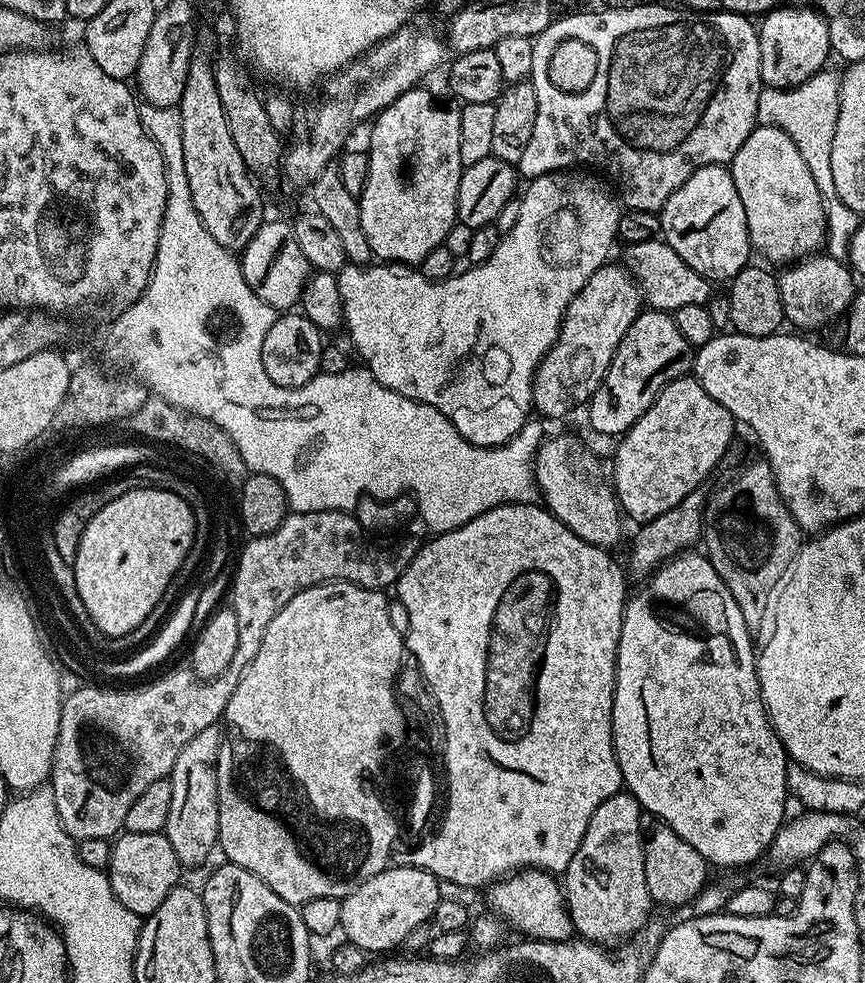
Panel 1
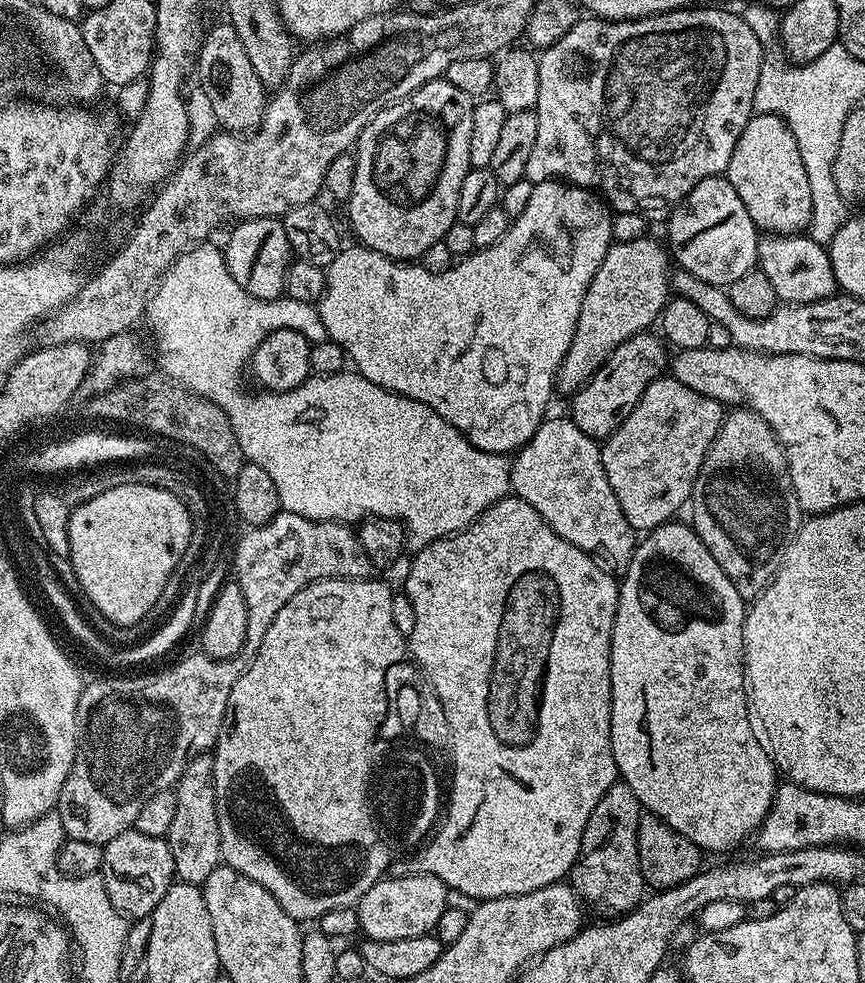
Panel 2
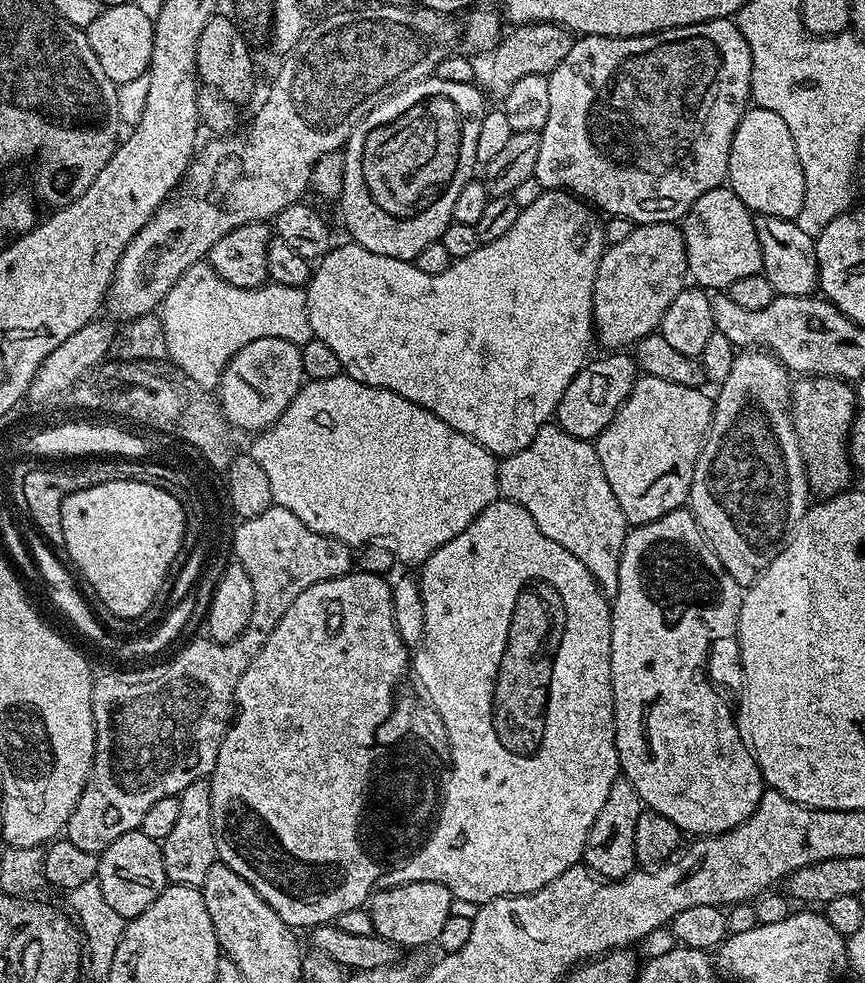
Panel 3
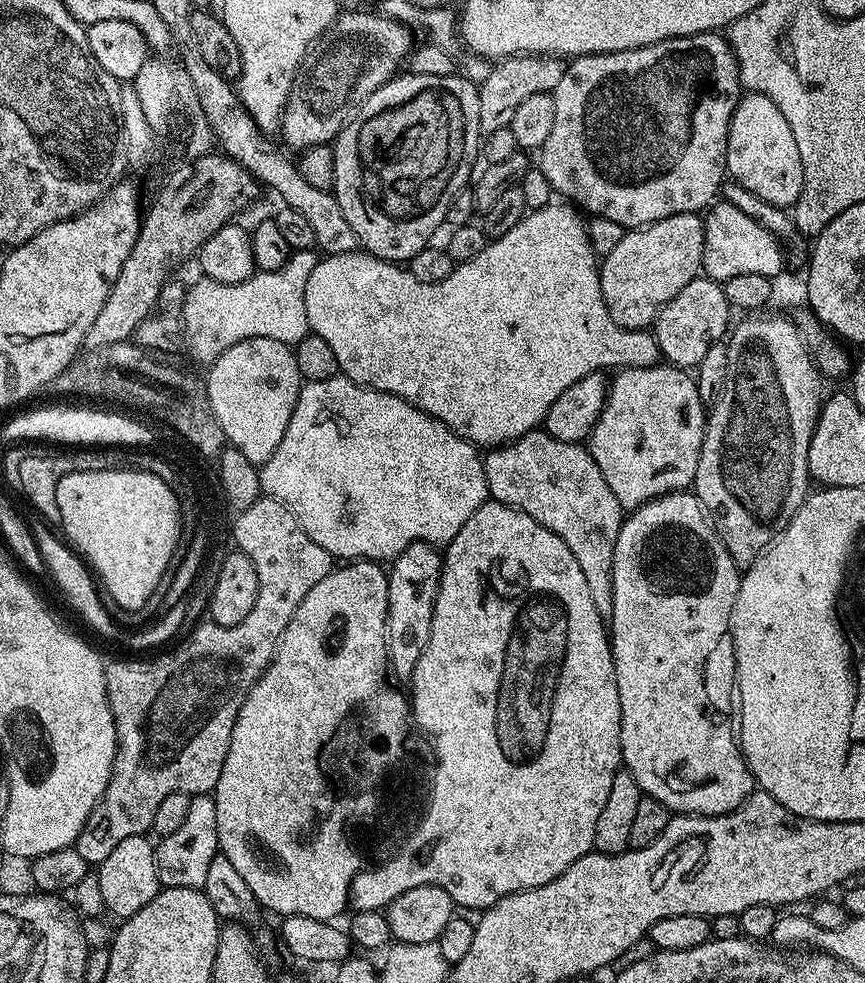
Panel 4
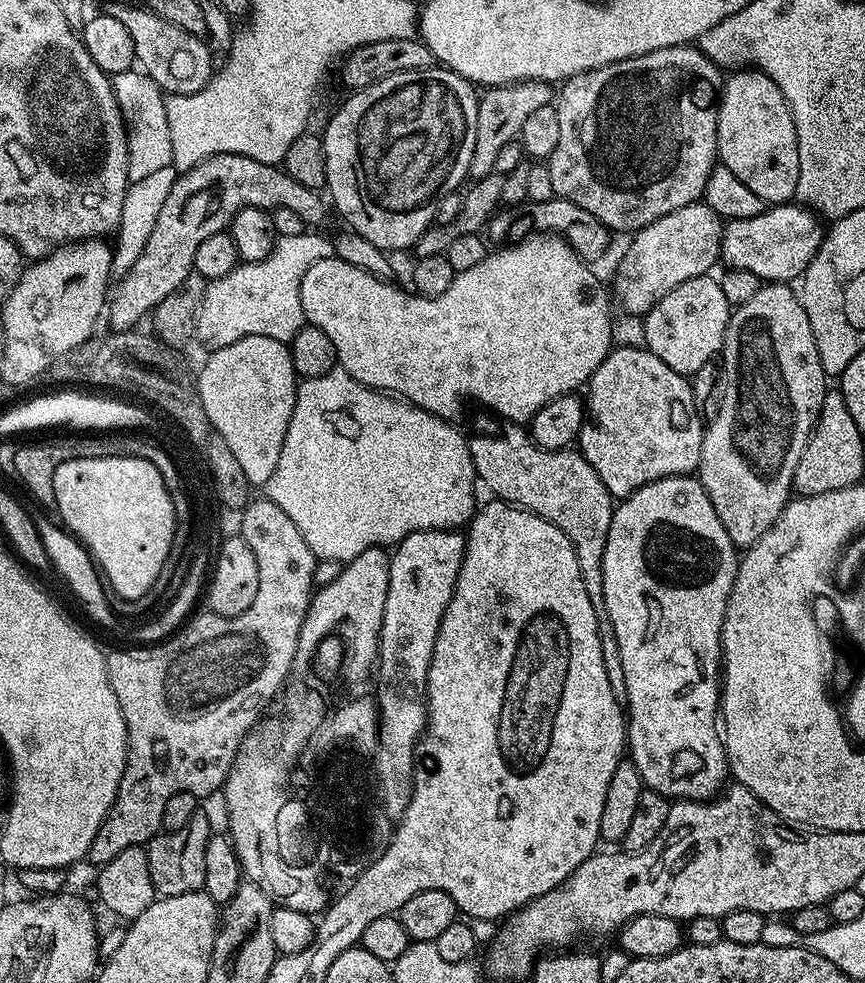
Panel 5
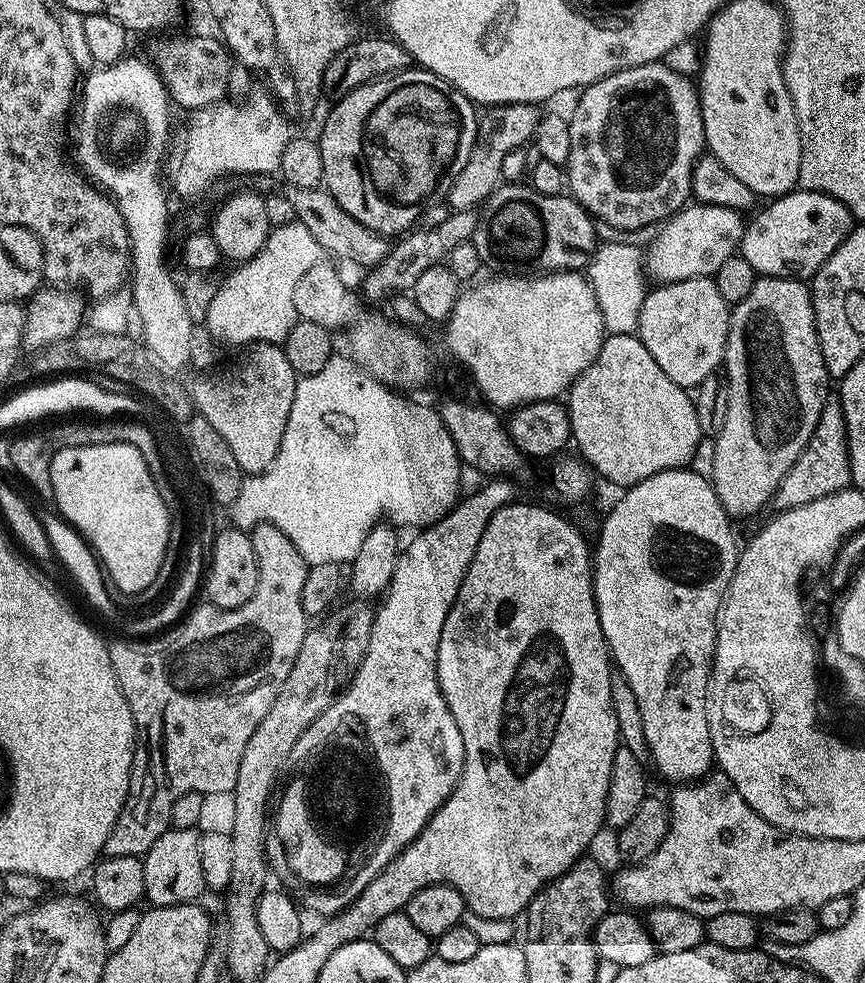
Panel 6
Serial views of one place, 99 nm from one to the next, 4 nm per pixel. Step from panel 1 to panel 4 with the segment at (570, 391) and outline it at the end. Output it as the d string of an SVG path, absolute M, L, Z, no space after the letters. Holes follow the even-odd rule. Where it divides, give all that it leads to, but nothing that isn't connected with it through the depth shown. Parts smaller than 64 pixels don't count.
M695 212L674 214L645 228L625 231L622 242L599 261L602 298L610 318L619 328L644 330L655 325L656 316L704 267L704 222Z

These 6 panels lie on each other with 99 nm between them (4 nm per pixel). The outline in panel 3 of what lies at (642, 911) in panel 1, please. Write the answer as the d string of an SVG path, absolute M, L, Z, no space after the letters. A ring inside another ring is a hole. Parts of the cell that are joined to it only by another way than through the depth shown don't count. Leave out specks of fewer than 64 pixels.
M618 778L614 786L610 786L610 795L602 810L598 810L598 818L594 818L594 826L588 835L584 847L582 861L589 872L605 879L620 880L637 871L636 851L634 850L634 826L638 822L642 811L642 801L638 790L628 780Z

